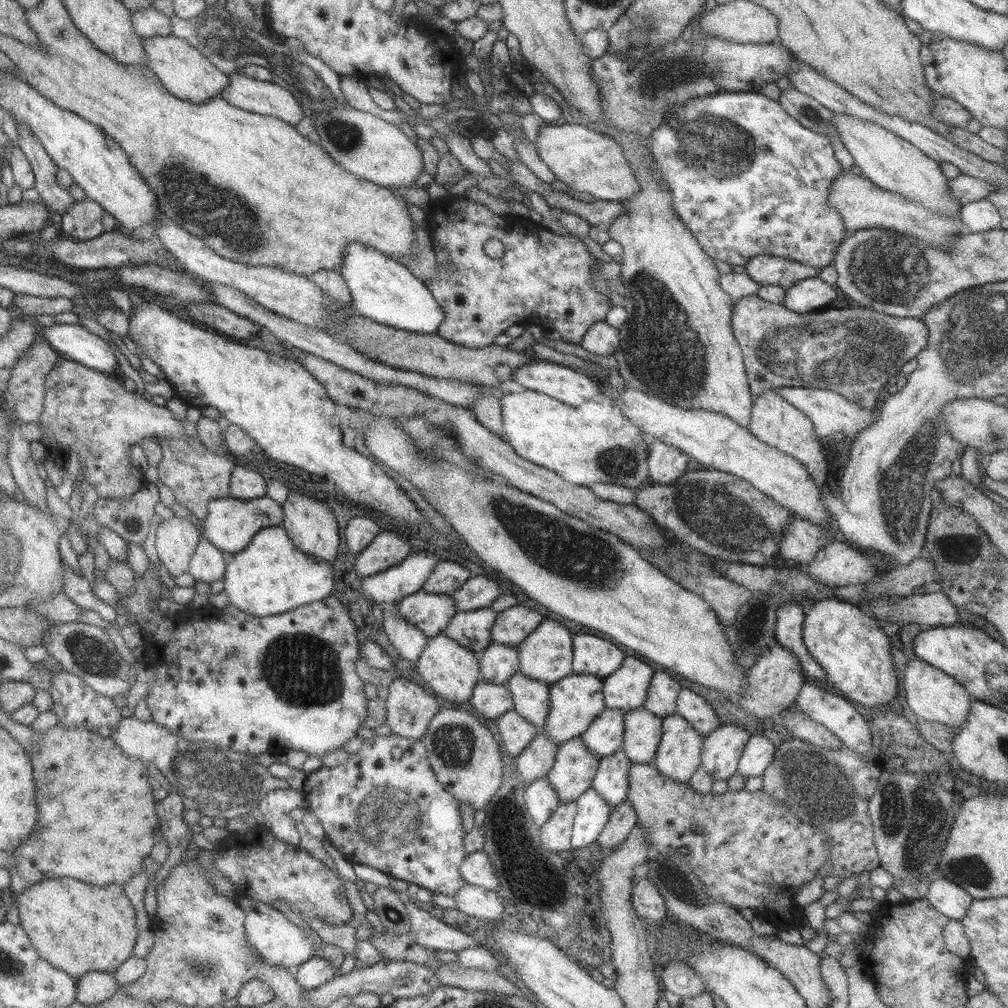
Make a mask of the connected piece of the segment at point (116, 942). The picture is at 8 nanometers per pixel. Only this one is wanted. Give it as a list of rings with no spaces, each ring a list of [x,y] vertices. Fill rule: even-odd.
[[[74,878],[42,880],[26,888],[18,897],[20,926],[27,932],[39,956],[75,979],[90,971],[112,973],[124,961],[133,957],[133,948],[139,936],[134,906],[124,892],[124,888],[118,884],[108,884],[106,888],[100,888],[94,884],[84,884]]]

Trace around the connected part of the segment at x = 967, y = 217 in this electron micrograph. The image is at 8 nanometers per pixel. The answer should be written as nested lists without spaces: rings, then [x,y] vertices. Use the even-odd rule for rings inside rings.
[[[986,198],[964,205],[960,217],[966,231],[972,233],[1000,228],[1002,220],[996,206]]]

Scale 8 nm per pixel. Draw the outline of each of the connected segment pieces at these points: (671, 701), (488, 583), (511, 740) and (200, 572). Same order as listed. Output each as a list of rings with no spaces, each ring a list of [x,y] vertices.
[[[656,671],[647,693],[644,708],[647,708],[653,715],[661,719],[677,712],[678,695],[682,690],[677,678],[664,672]]]
[[[471,576],[456,592],[453,592],[454,606],[458,611],[488,608],[496,601],[502,590],[494,580],[486,576]]]
[[[516,710],[505,712],[496,720],[498,740],[502,742],[504,750],[513,757],[520,756],[520,753],[531,744],[534,737],[541,731],[541,728],[524,720]]]
[[[202,538],[190,559],[188,572],[196,581],[211,583],[223,578],[229,557],[207,539]]]

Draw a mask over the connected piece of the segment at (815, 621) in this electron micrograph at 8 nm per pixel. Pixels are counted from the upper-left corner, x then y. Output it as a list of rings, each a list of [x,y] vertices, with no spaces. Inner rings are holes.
[[[836,597],[815,601],[811,607],[806,609],[803,632],[804,644],[806,644],[808,652],[824,668],[827,681],[832,682],[834,687],[840,689],[846,699],[874,710],[883,708],[898,695],[900,685],[893,664],[890,642],[892,637],[882,630],[876,617],[864,615],[860,606]]]

